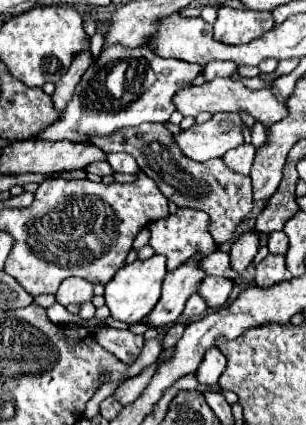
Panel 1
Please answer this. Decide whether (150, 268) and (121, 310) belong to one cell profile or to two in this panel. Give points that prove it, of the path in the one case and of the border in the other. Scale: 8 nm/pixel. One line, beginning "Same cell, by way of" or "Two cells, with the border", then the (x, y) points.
Same cell, by way of (137, 291)

